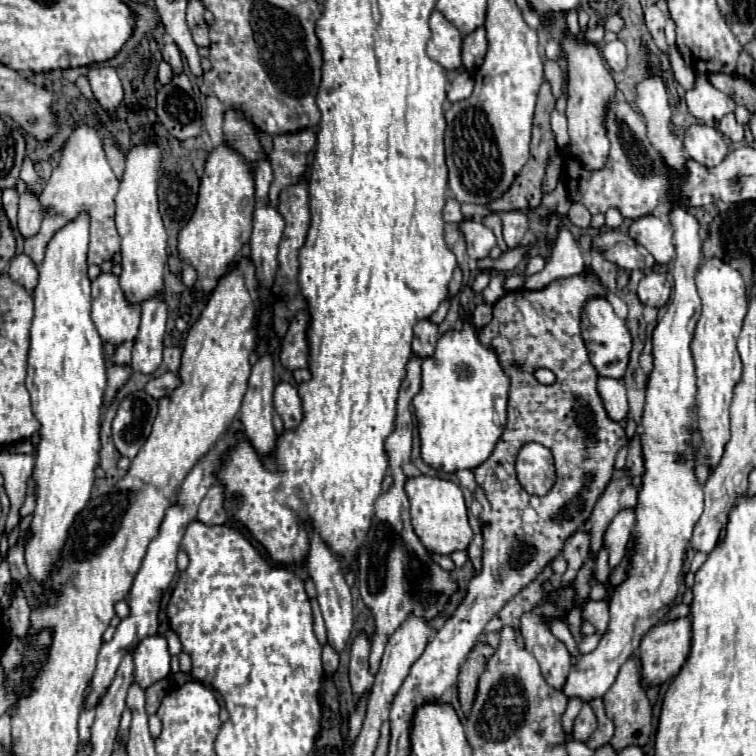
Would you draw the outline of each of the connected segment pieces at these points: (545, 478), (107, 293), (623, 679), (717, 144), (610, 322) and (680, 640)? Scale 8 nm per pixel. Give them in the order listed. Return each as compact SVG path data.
M526 443L516 459L520 485L534 495L546 495L554 485L554 459L540 443Z
M100 273L92 281L92 321L100 337L116 345L138 333L140 303L126 299L114 273Z
M630 657L620 673L618 673L618 679L614 681L614 685L606 691L606 695L602 697L604 699L604 707L606 707L606 713L608 717L614 721L616 725L616 733L614 737L610 739L610 745L620 751L624 747L630 747L630 745L636 745L636 747L644 747L650 739L650 733L652 733L652 707L650 707L650 701L640 685L640 671L638 671L638 657Z
M692 125L684 133L684 151L690 159L714 167L728 155L728 145L720 131L708 125Z
M598 297L598 299L590 299L584 307L582 313L582 337L586 341L586 349L590 355L592 365L596 367L600 377L612 377L612 379L622 379L624 371L628 367L628 359L630 359L630 349L632 349L632 337L630 331L626 327L626 323L614 315L612 305Z
M678 617L672 621L662 621L654 625L642 639L640 643L640 661L642 661L642 685L650 683L664 683L678 675L680 667L684 665L688 653L692 647L692 623L690 617Z

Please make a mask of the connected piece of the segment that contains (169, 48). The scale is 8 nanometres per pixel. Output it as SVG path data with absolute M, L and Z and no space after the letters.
M176 43L164 45L164 49L162 49L162 57L164 57L164 61L172 67L172 73L174 73L174 75L180 75L180 73L184 71L182 55L180 55L180 49L178 49Z

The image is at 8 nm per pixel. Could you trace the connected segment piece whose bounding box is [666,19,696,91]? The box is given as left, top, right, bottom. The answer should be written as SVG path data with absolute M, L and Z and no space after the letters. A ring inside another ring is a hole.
M668 19L666 21L666 39L668 39L668 61L670 61L670 67L674 71L674 79L686 89L694 89L696 85L696 73L690 65L684 63L684 59L680 57L676 45L674 45L674 23Z

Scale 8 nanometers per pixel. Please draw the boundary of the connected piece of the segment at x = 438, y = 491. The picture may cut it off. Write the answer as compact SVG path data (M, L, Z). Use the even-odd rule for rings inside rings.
M420 475L406 481L406 493L410 499L410 515L414 531L428 551L450 555L452 551L464 551L468 547L472 539L472 529L468 525L462 489L454 481Z

